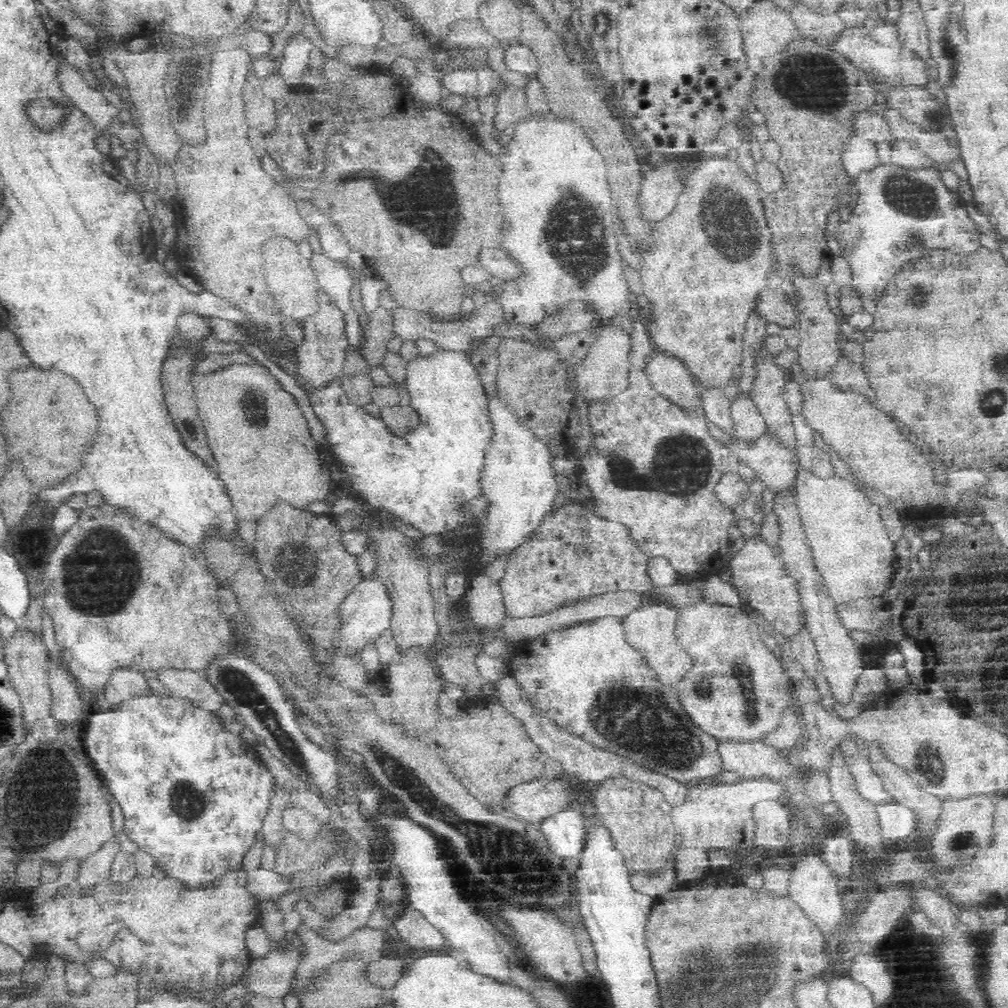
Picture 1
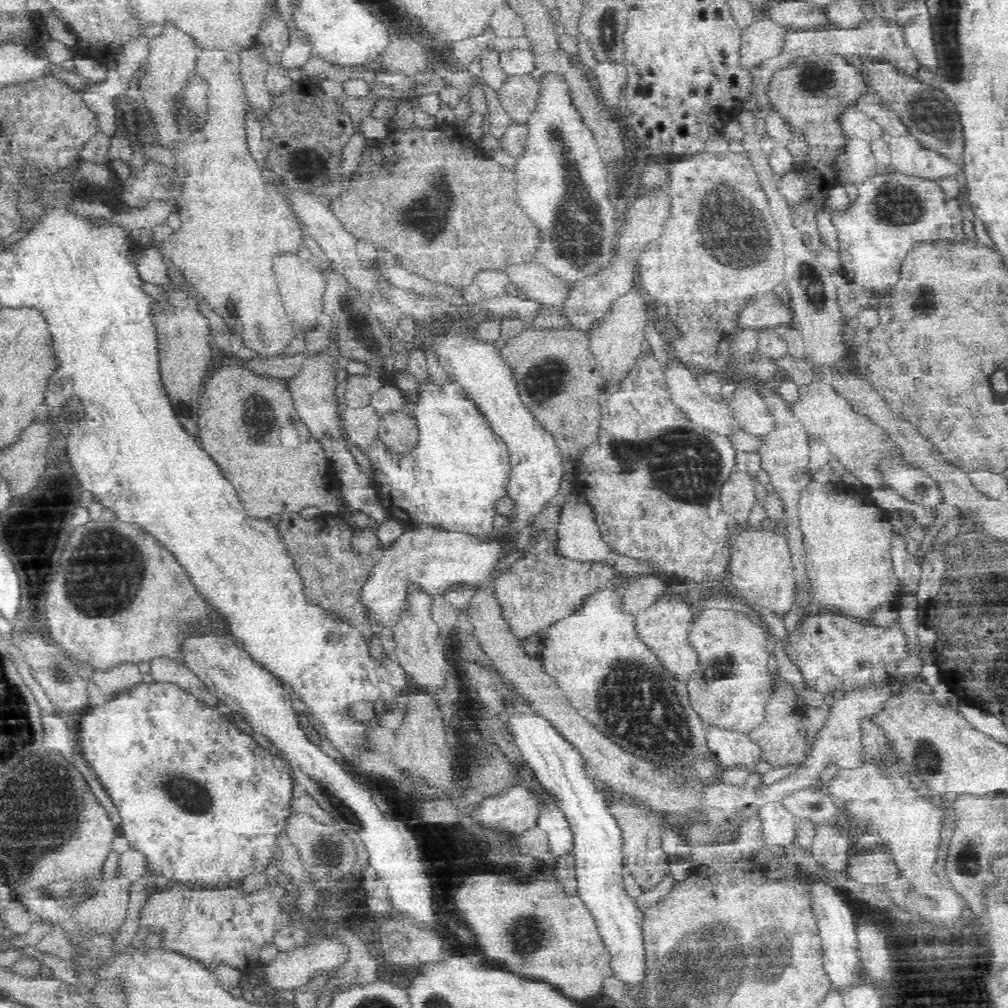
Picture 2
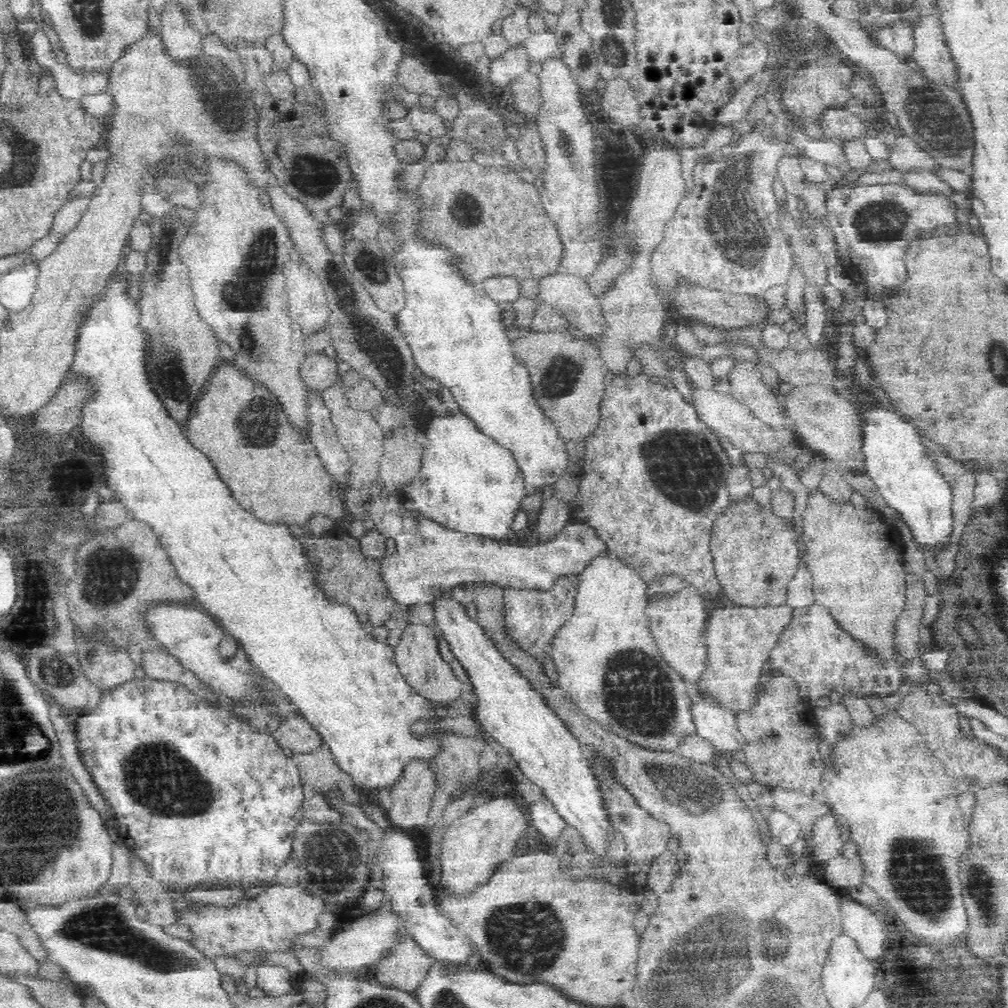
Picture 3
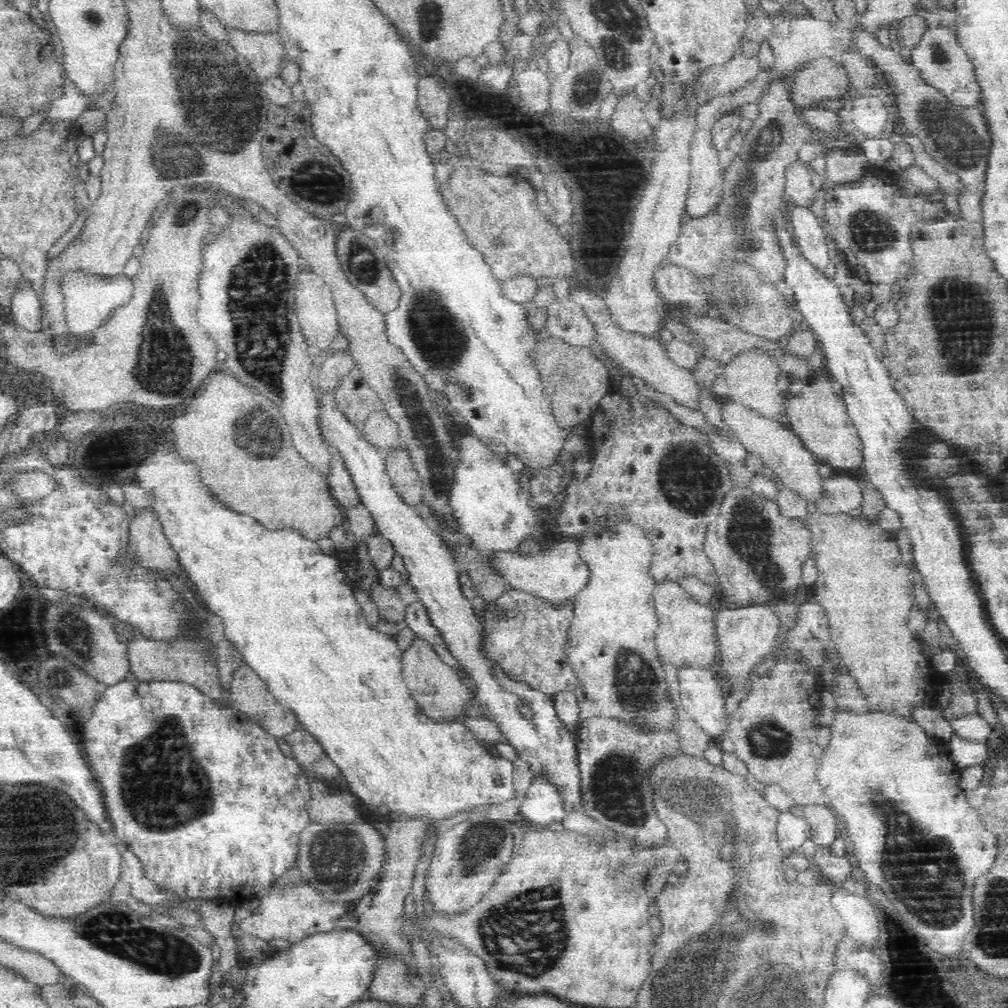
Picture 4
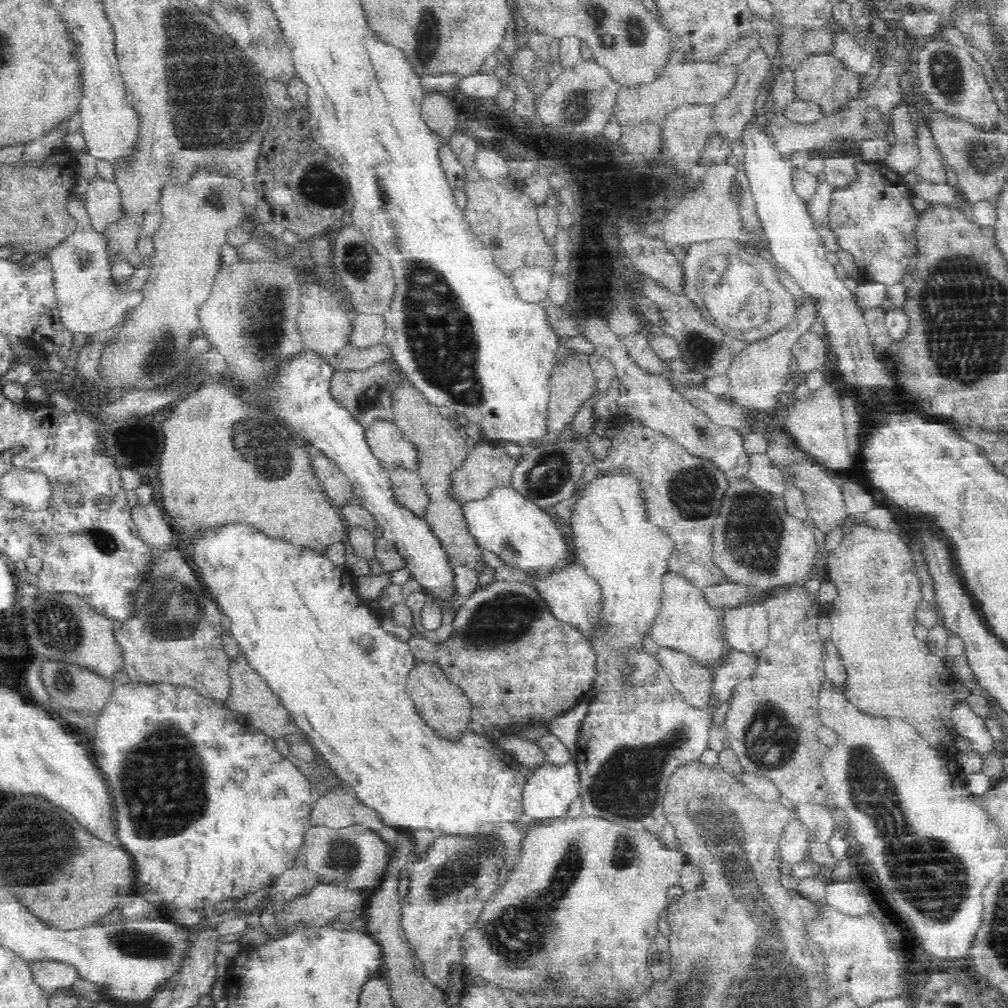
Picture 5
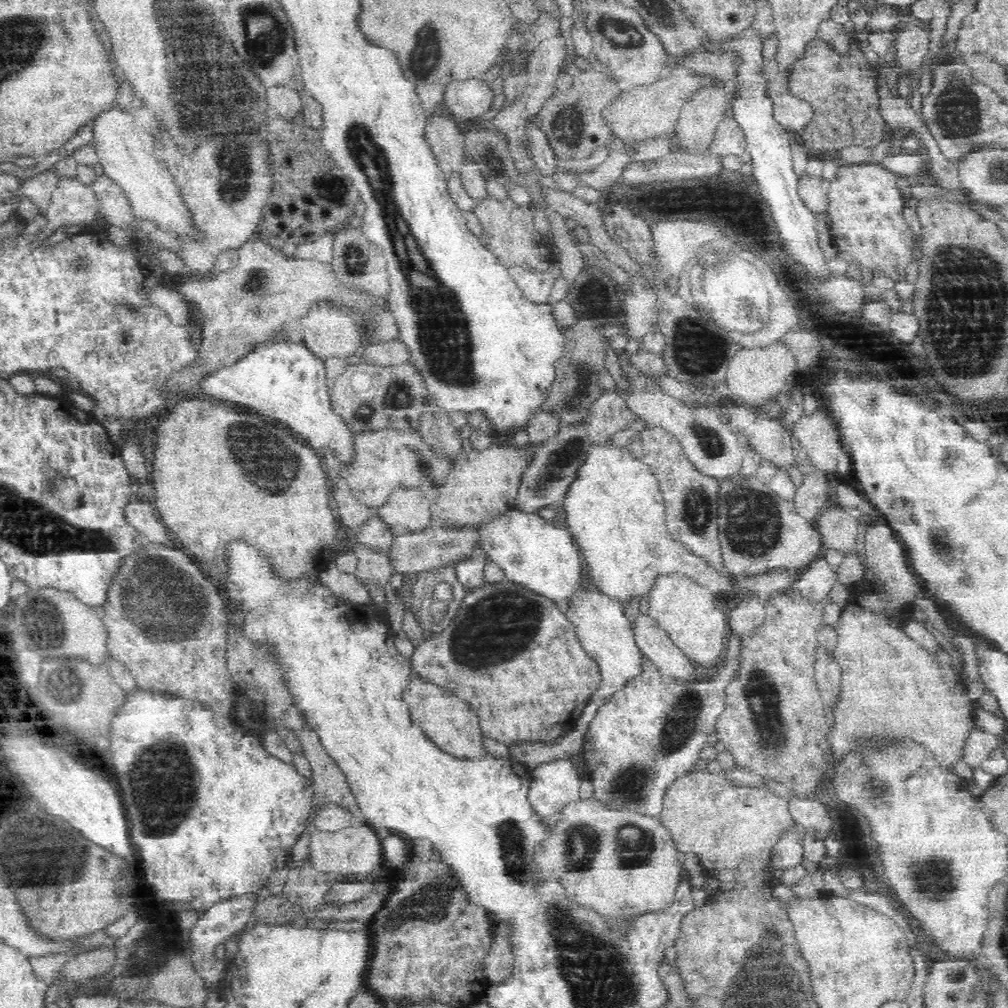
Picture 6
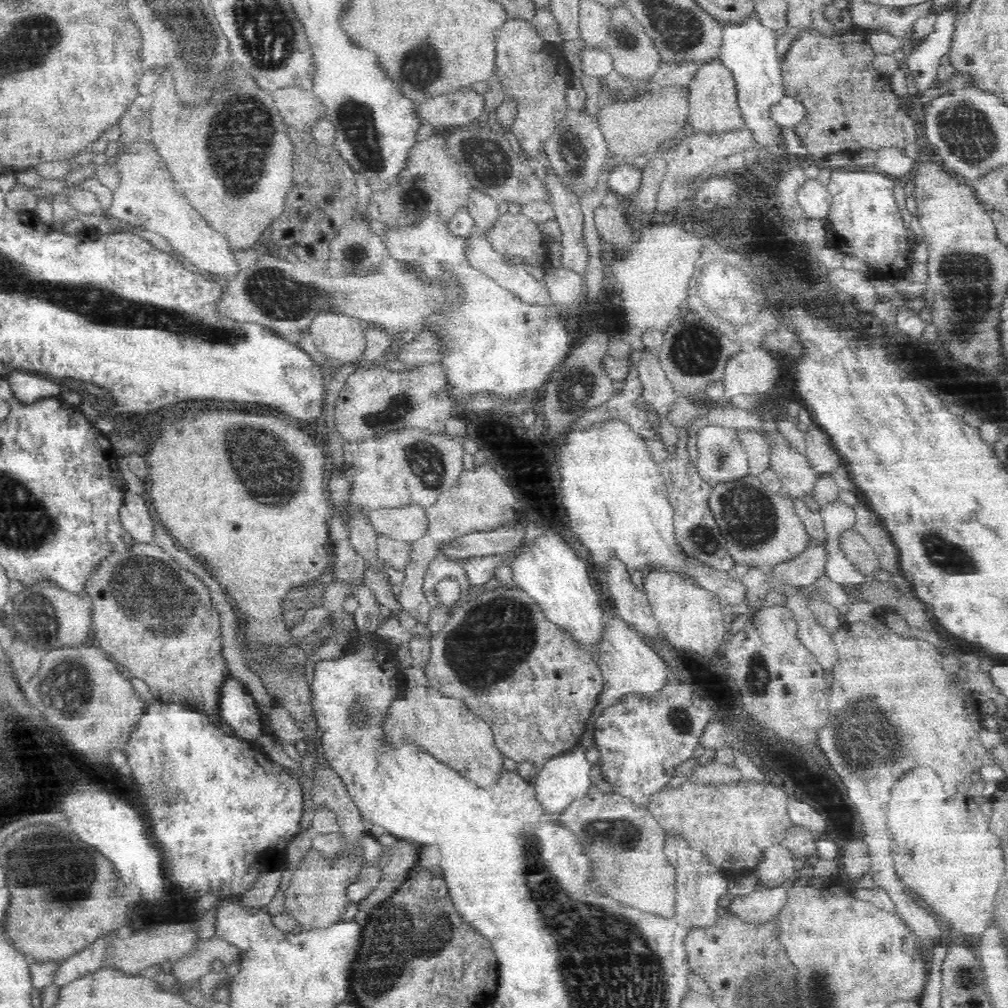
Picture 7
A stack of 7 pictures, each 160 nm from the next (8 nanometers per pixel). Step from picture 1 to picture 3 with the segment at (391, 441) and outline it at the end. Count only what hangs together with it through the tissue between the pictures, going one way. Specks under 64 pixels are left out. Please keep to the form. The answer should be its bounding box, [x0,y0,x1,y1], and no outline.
[399,411,525,542]

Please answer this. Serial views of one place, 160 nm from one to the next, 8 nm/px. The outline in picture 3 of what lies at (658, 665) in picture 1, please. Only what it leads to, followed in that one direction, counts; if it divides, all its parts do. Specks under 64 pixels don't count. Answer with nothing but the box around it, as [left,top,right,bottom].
[645,586,712,682]

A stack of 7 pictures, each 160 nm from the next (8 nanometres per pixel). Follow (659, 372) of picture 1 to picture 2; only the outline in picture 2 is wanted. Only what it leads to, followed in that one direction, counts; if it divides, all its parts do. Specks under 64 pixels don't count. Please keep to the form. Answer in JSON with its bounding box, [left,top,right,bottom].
[663,359,740,436]

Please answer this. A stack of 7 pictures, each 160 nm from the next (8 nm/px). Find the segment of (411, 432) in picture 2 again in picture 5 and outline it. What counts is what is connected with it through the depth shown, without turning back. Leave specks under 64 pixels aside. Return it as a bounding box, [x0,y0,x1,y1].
[390,465,429,517]

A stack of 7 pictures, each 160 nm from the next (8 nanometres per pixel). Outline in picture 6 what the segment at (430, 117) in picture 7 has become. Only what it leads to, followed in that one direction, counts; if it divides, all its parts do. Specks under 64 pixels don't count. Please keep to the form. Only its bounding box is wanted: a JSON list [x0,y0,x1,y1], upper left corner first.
[441,78,494,119]

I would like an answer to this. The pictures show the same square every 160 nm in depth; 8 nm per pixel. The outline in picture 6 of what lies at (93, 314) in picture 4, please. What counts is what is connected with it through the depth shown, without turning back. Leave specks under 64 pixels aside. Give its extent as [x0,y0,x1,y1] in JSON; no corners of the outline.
[32,177,191,326]

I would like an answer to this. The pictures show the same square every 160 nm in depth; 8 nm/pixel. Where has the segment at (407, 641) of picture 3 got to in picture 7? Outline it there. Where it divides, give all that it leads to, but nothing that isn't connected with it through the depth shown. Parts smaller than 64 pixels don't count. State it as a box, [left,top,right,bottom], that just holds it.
[388,686,503,787]

